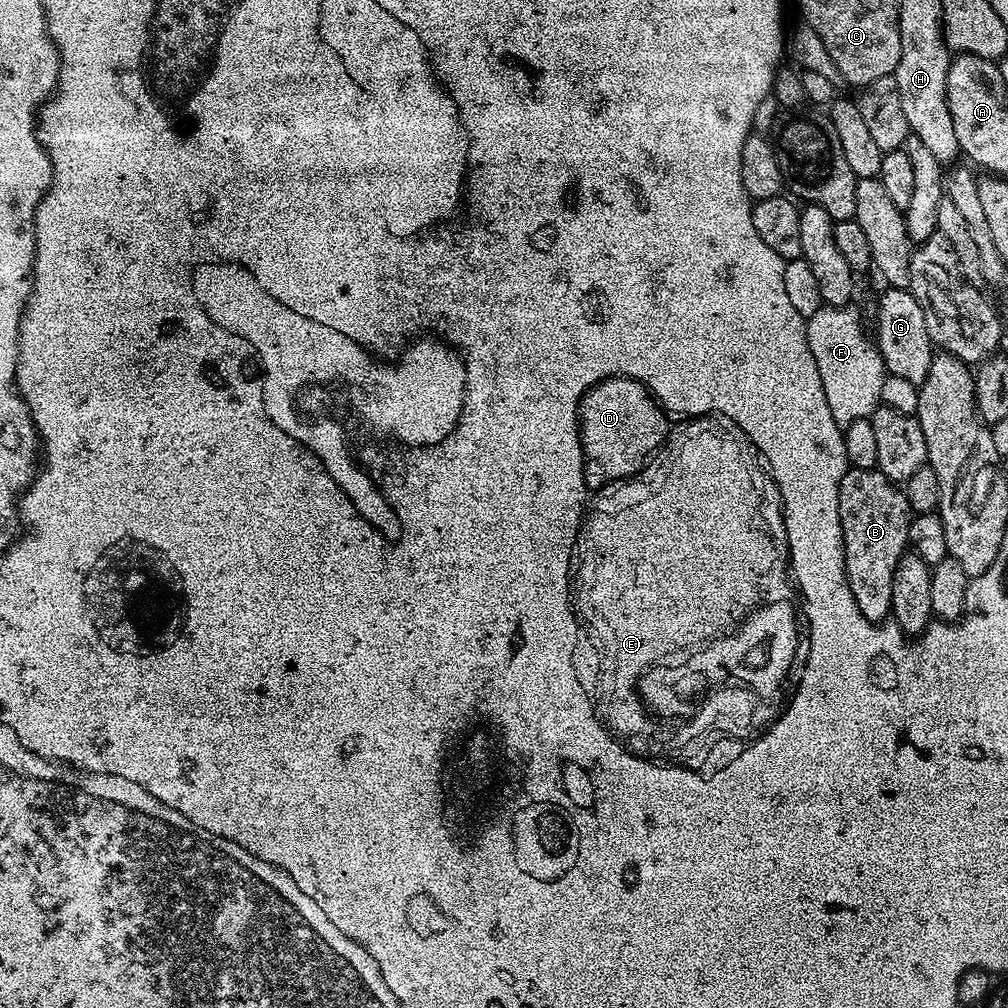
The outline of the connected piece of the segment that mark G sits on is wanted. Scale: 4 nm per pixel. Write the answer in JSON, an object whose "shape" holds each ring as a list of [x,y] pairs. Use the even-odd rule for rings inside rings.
{"shape":[[[885,287],[883,291],[876,304],[875,345],[880,349],[887,375],[906,378],[906,382],[920,385],[926,374],[930,374],[930,362],[934,355],[934,345],[926,330],[922,306],[918,306],[914,294],[907,288]]]}

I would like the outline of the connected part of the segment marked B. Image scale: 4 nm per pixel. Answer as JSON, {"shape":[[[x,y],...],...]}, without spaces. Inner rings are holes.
{"shape":[[[849,467],[838,490],[838,514],[842,522],[844,561],[850,594],[854,594],[854,602],[858,602],[858,610],[862,610],[866,619],[873,622],[887,621],[892,610],[894,570],[909,547],[908,531],[914,513],[908,504],[908,496],[903,487],[887,480],[876,468]]]}

